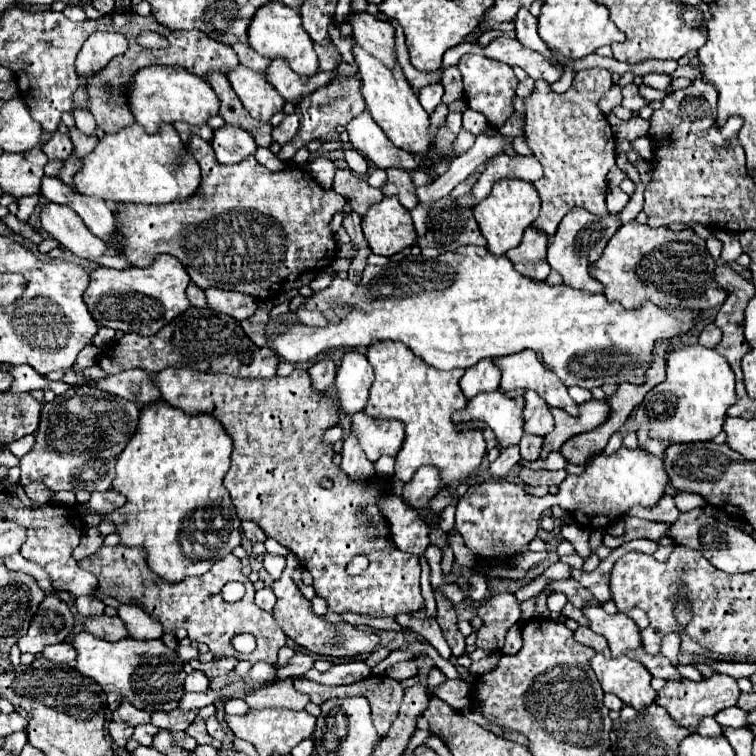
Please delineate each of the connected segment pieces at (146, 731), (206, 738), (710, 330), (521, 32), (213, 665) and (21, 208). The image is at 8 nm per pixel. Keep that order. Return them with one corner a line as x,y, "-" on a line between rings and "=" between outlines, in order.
142,724
142,726
136,726
134,728
134,740
136,742
140,742
142,746
150,746
152,744
152,738
156,736
160,732
160,728
158,726
154,726
154,724
=
196,718
188,730
186,730
198,744
206,744
206,742
212,742
212,736
206,732
206,722
202,718
=
710,323
702,330
698,343
706,348
714,349
720,344
721,340
722,332
720,332
720,328
716,324
=
520,10
514,22
516,22
516,38
518,38
524,46
534,48
536,52
544,54
552,64
556,64
554,54
548,50
548,46
546,46
546,44
542,42
542,38
538,36
538,30
536,30
538,20
536,20
528,10
=
214,658
208,664
198,664
196,668
202,670
210,680
216,676
224,676
228,672
232,672
236,666
236,658
=
36,194
36,196
28,196
28,198
24,198
24,200
18,200
18,214
16,214
16,218
22,220
22,222
26,222
28,216
34,212
38,200
40,200
40,194

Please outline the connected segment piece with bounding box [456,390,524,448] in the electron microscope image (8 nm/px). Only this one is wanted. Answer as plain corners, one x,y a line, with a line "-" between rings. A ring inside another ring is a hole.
500,390
478,394
468,406
456,414
456,424
480,420
488,424
500,448
516,446
524,434
524,400
522,396
506,398

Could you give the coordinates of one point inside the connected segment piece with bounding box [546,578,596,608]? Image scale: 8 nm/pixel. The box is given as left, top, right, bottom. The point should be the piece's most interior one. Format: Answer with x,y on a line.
576,593

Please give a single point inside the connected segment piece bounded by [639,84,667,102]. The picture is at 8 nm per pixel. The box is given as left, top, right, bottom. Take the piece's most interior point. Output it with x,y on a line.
646,92

